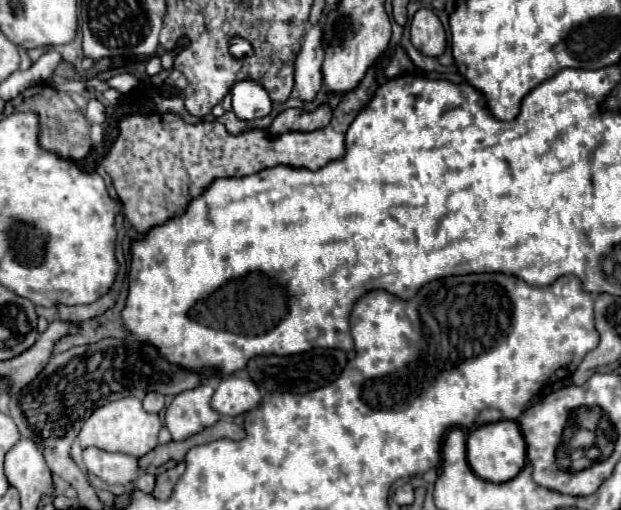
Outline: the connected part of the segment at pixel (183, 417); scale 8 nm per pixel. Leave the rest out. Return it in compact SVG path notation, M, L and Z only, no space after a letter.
M201 384L173 398L165 412L165 424L173 440L185 440L197 432L203 432L221 418L221 414L211 408L213 392L215 390L209 384Z

